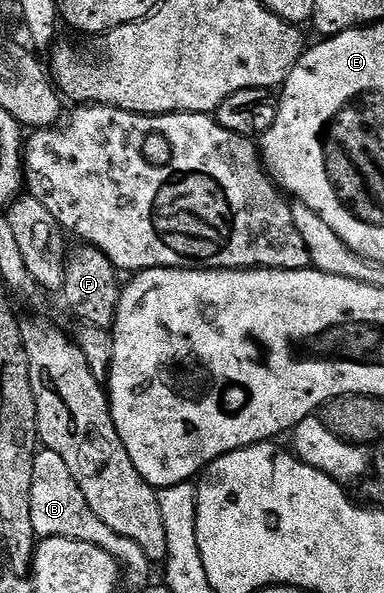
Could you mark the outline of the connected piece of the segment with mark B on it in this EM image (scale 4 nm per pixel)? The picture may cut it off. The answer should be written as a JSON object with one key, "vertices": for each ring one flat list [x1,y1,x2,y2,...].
{"vertices":[[42,447,37,450,32,472,31,491,32,527,39,538,67,537,80,539,84,543,92,543,104,551,108,551,124,566,125,572,134,577,146,577,152,569,152,562,146,558,144,551,132,543,132,539,124,539,124,535,116,535,108,523,100,523,96,515,88,507,88,499,84,499,84,491,72,479,72,471,64,464,64,459,56,455,56,451]]}

